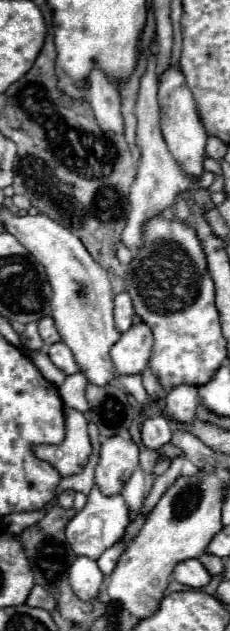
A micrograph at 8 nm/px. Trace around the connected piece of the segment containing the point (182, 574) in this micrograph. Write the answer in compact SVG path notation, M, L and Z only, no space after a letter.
M183 560L175 566L173 570L173 578L189 588L203 588L209 584L211 576L209 572L203 568L203 564L199 560Z

